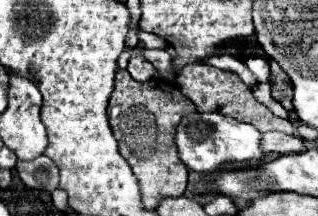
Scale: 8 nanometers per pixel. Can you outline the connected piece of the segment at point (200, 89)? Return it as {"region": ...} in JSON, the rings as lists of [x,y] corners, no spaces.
{"region":[[[191,64],[189,68],[183,68],[177,78],[175,78],[177,86],[181,88],[181,92],[197,106],[199,112],[219,112],[231,118],[237,118],[241,122],[249,122],[253,124],[259,132],[285,132],[285,134],[293,134],[293,126],[289,120],[275,116],[267,106],[259,104],[251,92],[251,88],[247,88],[241,78],[233,72],[225,72],[219,70],[215,66],[209,64]]]}

